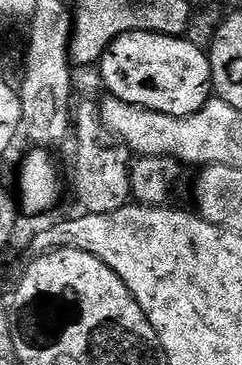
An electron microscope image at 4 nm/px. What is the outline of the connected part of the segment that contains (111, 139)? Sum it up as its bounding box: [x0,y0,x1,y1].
[70,101,133,214]

